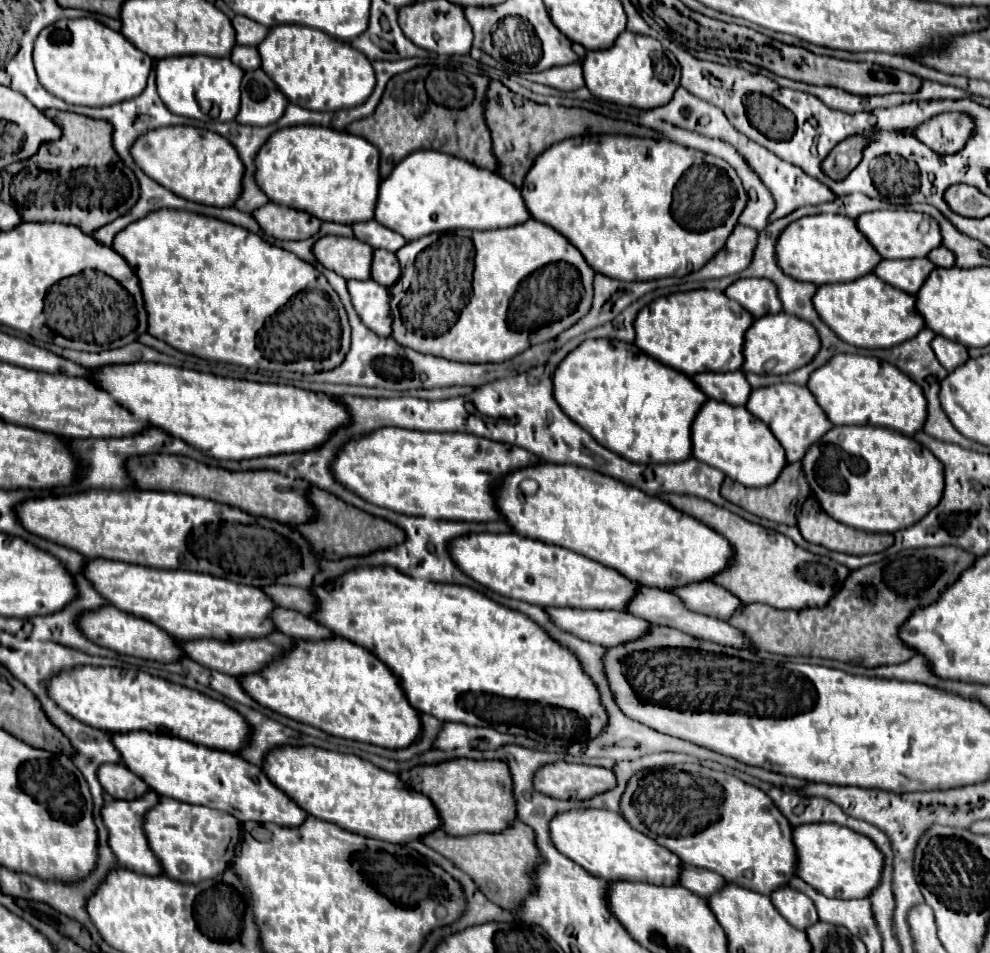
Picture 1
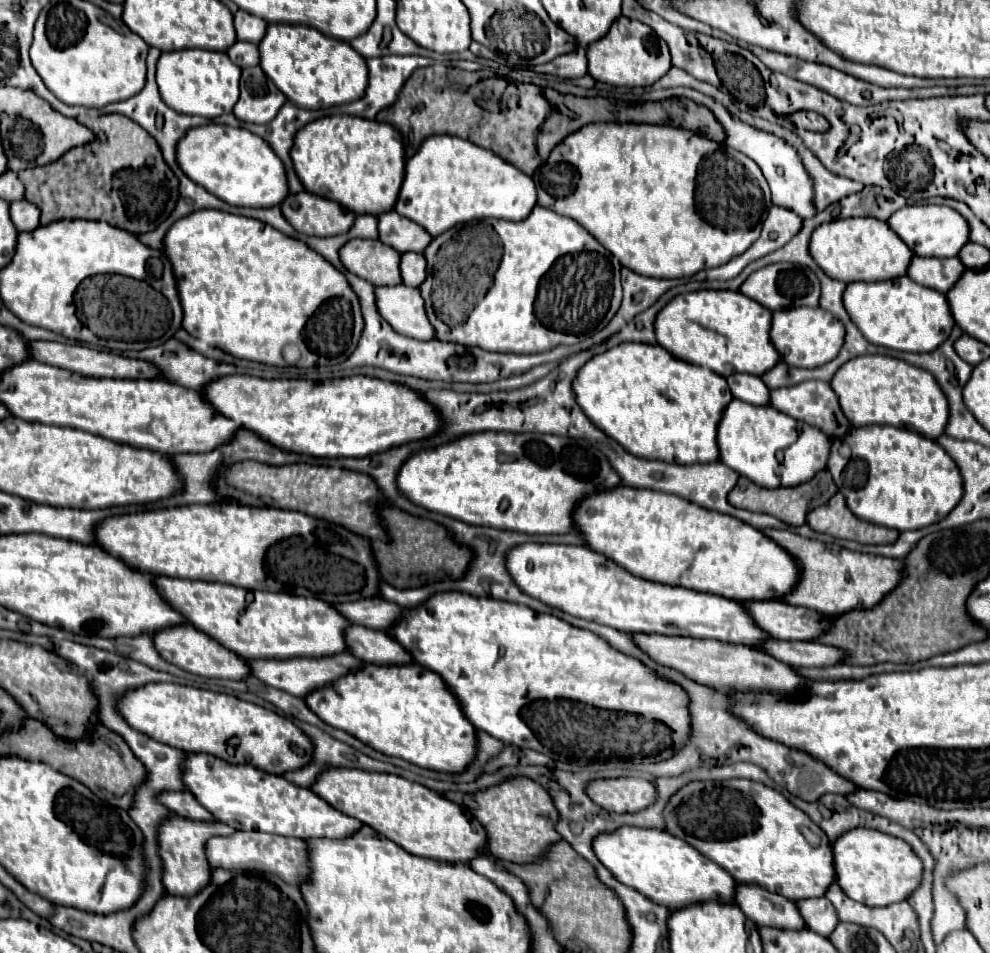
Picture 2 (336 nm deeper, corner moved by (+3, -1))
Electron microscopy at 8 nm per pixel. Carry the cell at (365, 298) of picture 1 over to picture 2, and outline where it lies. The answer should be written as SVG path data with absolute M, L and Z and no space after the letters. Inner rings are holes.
M405 284L381 286L377 288L377 308L395 332L417 340L435 338L435 328L429 324L419 288Z

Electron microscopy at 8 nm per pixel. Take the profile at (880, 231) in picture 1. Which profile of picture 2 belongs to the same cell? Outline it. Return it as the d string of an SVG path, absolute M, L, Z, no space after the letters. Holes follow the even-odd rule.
M906 206L889 218L889 226L909 248L913 248L917 256L955 257L969 242L967 220L949 206Z

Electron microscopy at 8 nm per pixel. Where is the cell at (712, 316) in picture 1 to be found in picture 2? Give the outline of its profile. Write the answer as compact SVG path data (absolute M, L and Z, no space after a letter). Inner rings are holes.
M697 290L675 296L657 316L655 334L667 352L679 360L711 368L723 378L733 372L763 376L779 362L779 352L769 338L773 312L733 290Z

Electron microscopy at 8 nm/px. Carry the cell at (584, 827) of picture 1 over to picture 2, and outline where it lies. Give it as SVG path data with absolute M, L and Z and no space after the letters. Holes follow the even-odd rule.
M623 826L611 834L597 836L593 850L619 882L635 888L649 900L667 906L669 910L681 910L685 906L709 900L721 904L731 904L735 900L737 880L691 844L671 836L665 830Z

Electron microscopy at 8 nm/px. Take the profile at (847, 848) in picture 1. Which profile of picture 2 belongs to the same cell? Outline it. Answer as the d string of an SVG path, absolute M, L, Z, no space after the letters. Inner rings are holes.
M857 828L833 842L837 884L849 898L867 906L889 906L907 900L923 880L923 862L913 848L895 836L879 830Z

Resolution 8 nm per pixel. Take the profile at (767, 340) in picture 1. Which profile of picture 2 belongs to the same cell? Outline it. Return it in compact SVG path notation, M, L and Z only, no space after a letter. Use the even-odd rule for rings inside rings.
M799 306L789 310L779 310L773 314L771 340L783 362L801 368L817 368L821 364L831 362L839 354L845 342L845 326L841 324L839 318L835 318L831 312L823 308Z

